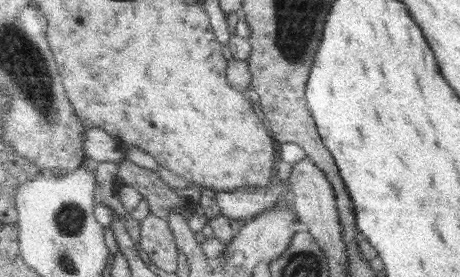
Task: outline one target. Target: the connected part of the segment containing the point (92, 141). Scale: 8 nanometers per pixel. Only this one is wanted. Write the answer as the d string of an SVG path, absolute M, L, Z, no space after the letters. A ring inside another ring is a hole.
M99 127L86 131L86 152L93 158L96 165L101 162L120 164L126 159L122 145L105 129Z

